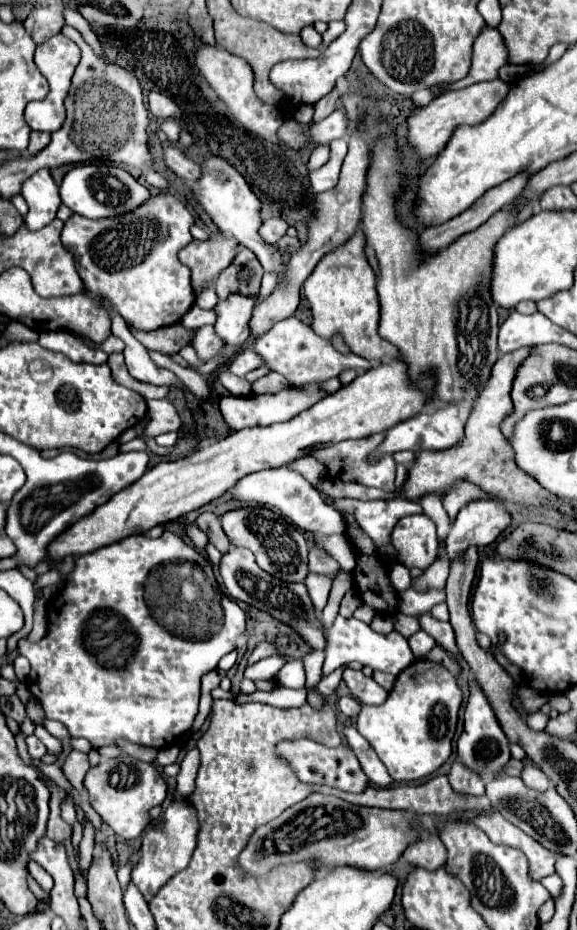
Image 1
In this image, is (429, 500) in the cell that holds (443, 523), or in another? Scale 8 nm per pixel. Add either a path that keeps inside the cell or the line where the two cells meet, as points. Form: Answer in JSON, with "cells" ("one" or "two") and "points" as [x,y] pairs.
{"cells":"one","points":[[436,511]]}

